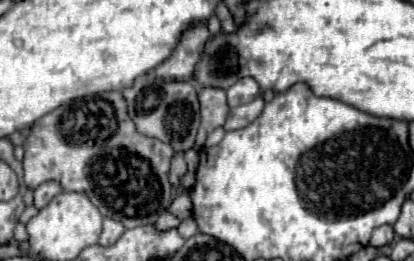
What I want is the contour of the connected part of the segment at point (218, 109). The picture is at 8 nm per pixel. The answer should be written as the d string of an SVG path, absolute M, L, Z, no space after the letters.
M202 88L198 92L200 106L202 106L202 124L198 128L196 136L196 146L194 150L200 150L206 142L206 136L224 124L226 114L228 114L228 104L226 104L226 92L220 88Z

